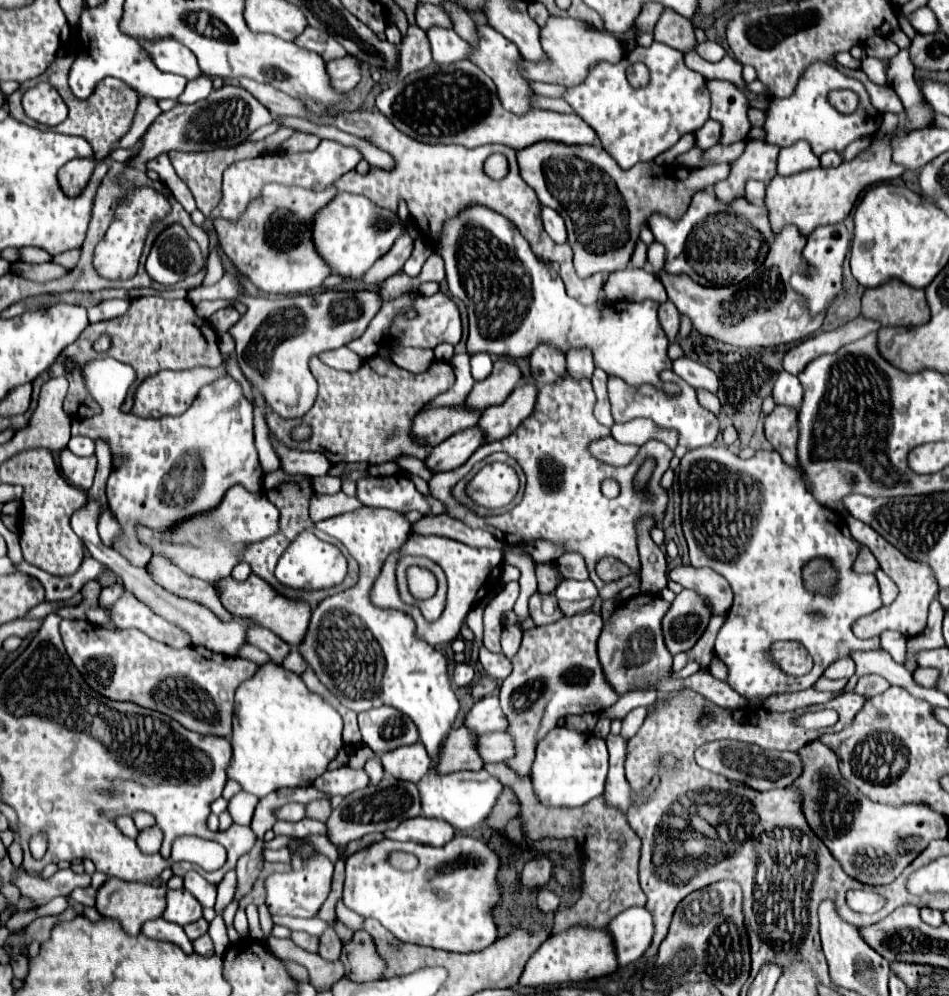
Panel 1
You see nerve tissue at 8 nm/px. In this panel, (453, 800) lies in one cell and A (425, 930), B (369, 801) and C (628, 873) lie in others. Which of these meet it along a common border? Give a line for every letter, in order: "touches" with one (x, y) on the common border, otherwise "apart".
A: touches (465, 832)
B: touches (420, 798)
C: touches (494, 776)

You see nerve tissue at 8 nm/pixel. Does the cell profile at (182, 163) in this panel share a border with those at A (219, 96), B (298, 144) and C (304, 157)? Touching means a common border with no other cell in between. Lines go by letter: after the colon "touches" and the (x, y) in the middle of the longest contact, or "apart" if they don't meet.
A: touches (206, 151)
B: touches (286, 139)
C: touches (227, 166)

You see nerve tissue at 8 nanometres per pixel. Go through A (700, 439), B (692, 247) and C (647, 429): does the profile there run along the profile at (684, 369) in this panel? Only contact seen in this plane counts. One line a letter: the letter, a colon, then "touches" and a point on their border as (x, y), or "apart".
A: touches (683, 379)
B: apart
C: apart

